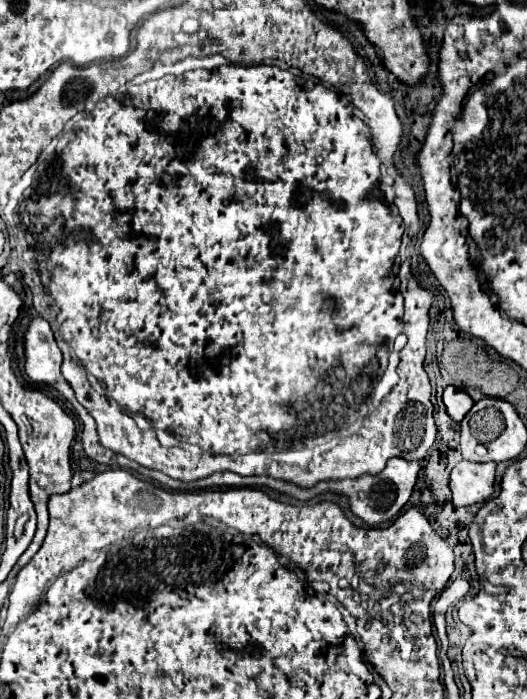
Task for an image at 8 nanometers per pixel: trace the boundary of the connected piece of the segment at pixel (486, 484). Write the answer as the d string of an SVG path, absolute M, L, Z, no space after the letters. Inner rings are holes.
M458 462L450 474L454 506L472 506L486 502L494 492L494 472L496 462Z

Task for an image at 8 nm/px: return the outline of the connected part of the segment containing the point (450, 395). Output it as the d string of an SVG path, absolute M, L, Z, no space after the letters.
M446 386L444 388L444 404L446 404L446 410L452 416L452 420L460 422L464 418L464 414L468 414L468 410L472 408L474 400L464 390Z

